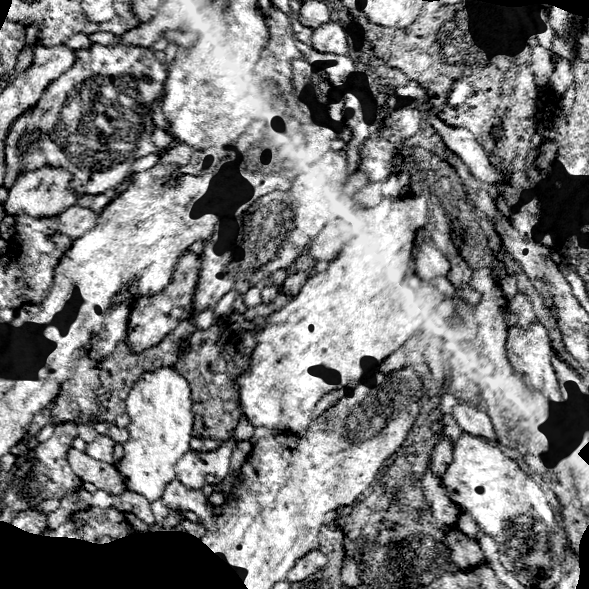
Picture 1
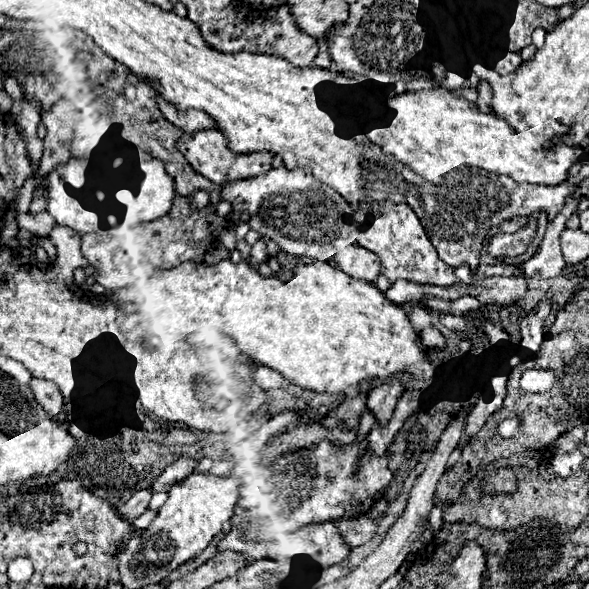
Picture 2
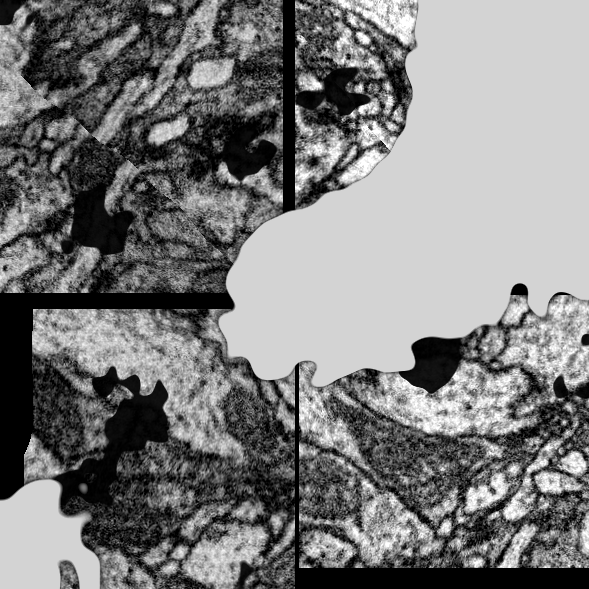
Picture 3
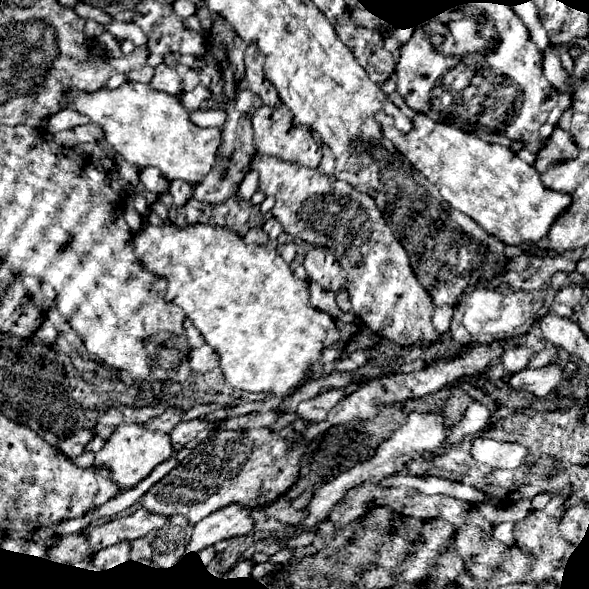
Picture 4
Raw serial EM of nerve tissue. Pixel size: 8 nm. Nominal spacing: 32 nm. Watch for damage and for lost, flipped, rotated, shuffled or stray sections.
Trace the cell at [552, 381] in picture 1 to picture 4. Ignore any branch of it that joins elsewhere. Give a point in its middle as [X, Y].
[232, 522]

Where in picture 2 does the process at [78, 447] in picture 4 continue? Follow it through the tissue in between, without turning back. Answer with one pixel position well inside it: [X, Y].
[136, 507]

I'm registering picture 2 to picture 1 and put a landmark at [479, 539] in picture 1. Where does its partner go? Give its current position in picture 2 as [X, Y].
[144, 514]

